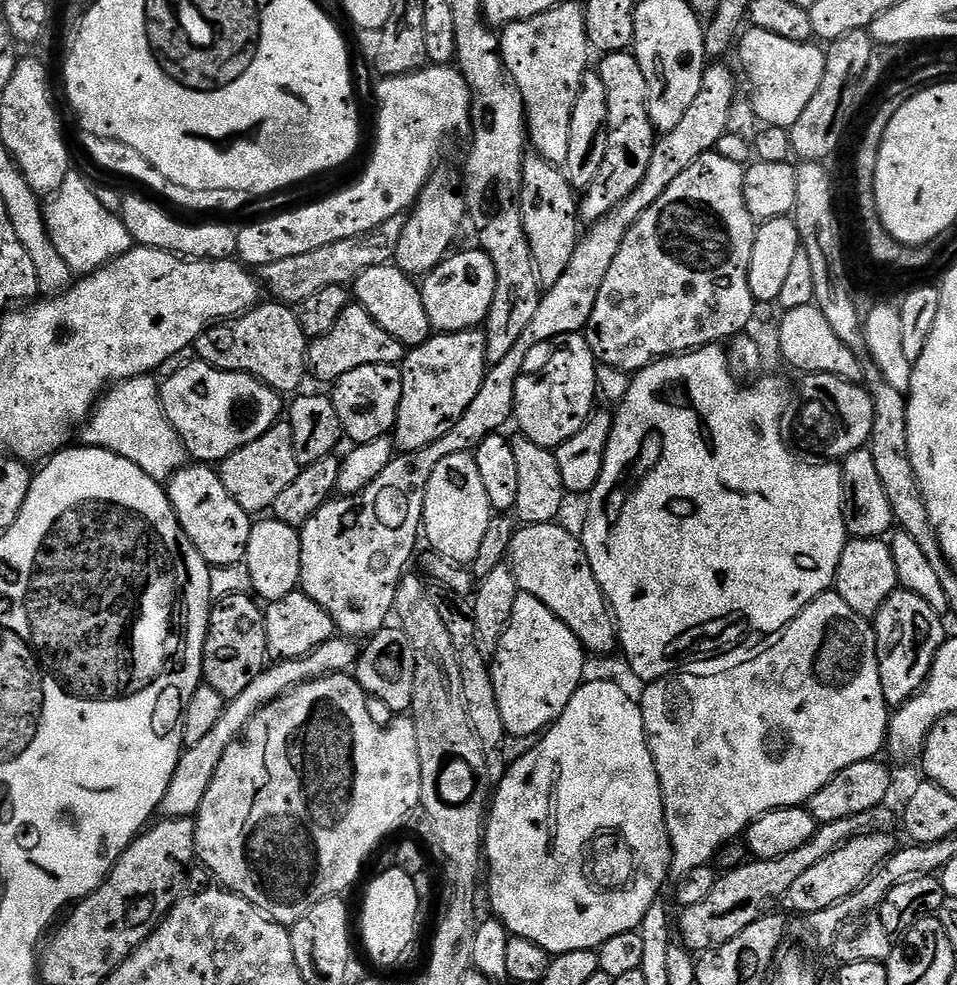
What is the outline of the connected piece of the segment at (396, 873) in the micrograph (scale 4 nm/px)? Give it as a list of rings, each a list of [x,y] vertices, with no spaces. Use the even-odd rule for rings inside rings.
[[[388,866],[381,876],[376,876],[364,892],[364,913],[360,916],[358,936],[364,939],[368,956],[380,968],[396,964],[412,948],[416,940],[416,924],[421,923],[420,903],[416,880],[395,866]]]

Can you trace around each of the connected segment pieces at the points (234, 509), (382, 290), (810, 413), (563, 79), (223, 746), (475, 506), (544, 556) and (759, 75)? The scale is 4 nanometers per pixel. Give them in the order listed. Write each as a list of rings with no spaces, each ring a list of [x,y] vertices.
[[[204,462],[189,463],[167,481],[166,491],[186,538],[194,542],[194,550],[202,554],[209,566],[232,567],[244,563],[254,520],[250,513],[238,506],[238,502],[234,502],[234,498],[230,498],[215,467]]]
[[[395,263],[370,266],[370,270],[362,270],[362,274],[354,281],[354,300],[364,307],[374,322],[378,322],[378,326],[382,326],[382,330],[394,334],[394,338],[398,338],[405,349],[417,348],[434,335],[426,306],[422,303],[420,284],[401,268],[397,268]]]
[[[817,372],[807,373],[803,377],[798,388],[798,396],[805,400],[808,405],[804,408],[804,424],[808,427],[808,436],[814,443],[820,444],[827,459],[832,462],[843,461],[844,457],[854,454],[854,450],[865,447],[872,439],[874,430],[874,402],[870,394],[864,389],[863,383],[855,380],[843,380],[834,374],[818,374]]]
[[[566,2],[554,10],[546,10],[546,14],[538,14],[538,18],[508,24],[500,32],[504,65],[524,99],[531,147],[535,155],[545,156],[557,166],[566,162],[566,153],[570,151],[570,118],[584,76],[590,70],[588,52],[584,10],[579,3]]]
[[[333,638],[322,642],[322,646],[318,646],[318,650],[314,650],[302,658],[277,660],[265,666],[258,674],[258,678],[254,678],[254,682],[250,682],[250,686],[246,686],[246,690],[242,690],[242,694],[238,694],[238,698],[225,703],[222,719],[196,745],[185,748],[180,753],[180,761],[170,778],[170,786],[166,786],[166,794],[162,798],[159,811],[165,817],[195,817],[196,811],[202,806],[202,798],[206,798],[206,790],[210,790],[210,782],[214,778],[214,772],[218,770],[218,762],[222,762],[222,754],[226,754],[226,750],[232,743],[244,735],[244,727],[250,723],[252,717],[270,702],[292,692],[306,682],[317,680],[323,676],[351,673],[355,669],[356,659],[360,657],[361,653],[361,649],[358,644],[356,648],[356,644],[357,641],[352,638]]]
[[[472,452],[450,454],[450,458],[442,458],[442,462],[434,466],[430,486],[426,486],[422,525],[423,539],[428,539],[427,547],[431,551],[450,558],[455,564],[471,565],[482,547],[482,538],[493,515],[490,498],[486,498],[486,485],[482,483],[482,474],[478,474],[478,462]]]
[[[560,522],[551,524],[526,524],[517,527],[514,542],[508,551],[510,567],[521,592],[538,598],[582,642],[585,653],[608,656],[618,648],[616,617],[604,598],[604,591],[594,578],[594,570],[586,558],[581,537],[567,532]]]
[[[749,27],[747,31],[744,37],[739,37],[738,50],[740,64],[752,87],[750,101],[754,114],[761,125],[791,130],[794,122],[802,118],[802,110],[806,110],[810,98],[818,94],[818,86],[822,86],[825,49],[816,42],[790,42],[790,38],[782,38],[770,30]]]

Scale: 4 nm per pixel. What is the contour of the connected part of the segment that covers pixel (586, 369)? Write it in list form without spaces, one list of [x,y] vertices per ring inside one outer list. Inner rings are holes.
[[[572,334],[567,337],[566,343],[568,345],[558,349],[537,372],[530,373],[529,371],[527,374],[521,374],[514,390],[514,406],[516,407],[514,424],[520,427],[517,429],[523,436],[530,438],[530,442],[553,450],[559,448],[562,442],[574,438],[574,434],[582,430],[582,426],[592,417],[597,407],[596,368],[598,369],[598,361],[594,350],[590,350],[588,337],[584,334]]]

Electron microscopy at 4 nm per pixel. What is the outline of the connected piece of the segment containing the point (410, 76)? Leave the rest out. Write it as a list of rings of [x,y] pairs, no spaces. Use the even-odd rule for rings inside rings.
[[[432,64],[419,68],[417,72],[407,72],[405,76],[389,76],[379,81],[376,88],[376,100],[380,103],[380,113],[376,116],[376,145],[372,148],[372,157],[364,168],[357,184],[328,196],[325,200],[316,200],[313,204],[304,204],[293,212],[284,212],[281,216],[272,216],[269,220],[256,220],[242,227],[236,233],[236,256],[239,263],[259,270],[270,262],[281,258],[295,258],[298,254],[310,254],[310,250],[322,250],[342,238],[354,238],[382,226],[386,218],[394,218],[407,213],[420,196],[420,191],[428,185],[432,173],[437,171],[440,151],[444,148],[444,139],[459,128],[471,129],[472,91],[459,67],[447,64]]]

